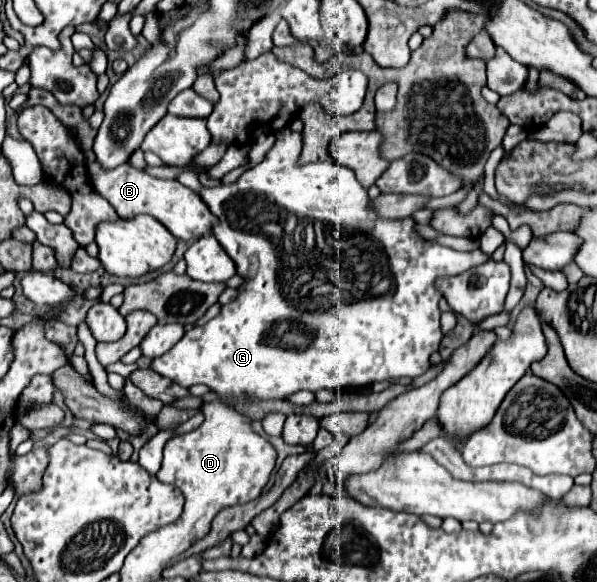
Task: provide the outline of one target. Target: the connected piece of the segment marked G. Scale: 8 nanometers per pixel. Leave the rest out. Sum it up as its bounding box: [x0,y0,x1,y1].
[152,129,490,399]

